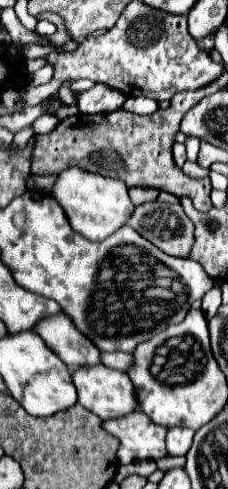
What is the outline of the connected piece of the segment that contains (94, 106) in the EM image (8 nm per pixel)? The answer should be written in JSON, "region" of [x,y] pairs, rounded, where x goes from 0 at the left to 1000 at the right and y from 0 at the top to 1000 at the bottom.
{"region":[[[421,172],[404,184],[342,188],[342,221],[351,233],[474,233],[491,225],[518,225],[553,196],[535,188],[509,188],[500,180],[474,180],[465,172]]]}

